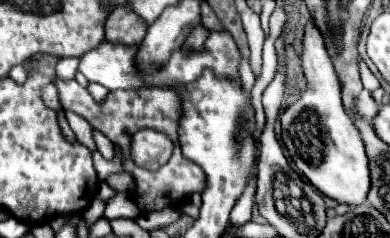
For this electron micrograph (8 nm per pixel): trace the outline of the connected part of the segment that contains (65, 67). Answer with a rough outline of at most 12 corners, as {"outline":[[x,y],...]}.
{"outline":[[59,58],[57,74],[69,80],[77,72],[77,58]]}

